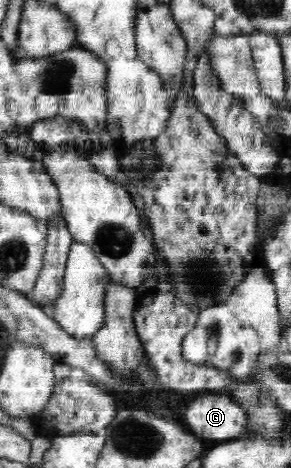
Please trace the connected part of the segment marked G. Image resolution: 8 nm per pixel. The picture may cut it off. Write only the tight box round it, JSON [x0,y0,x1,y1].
[184,394,249,440]

